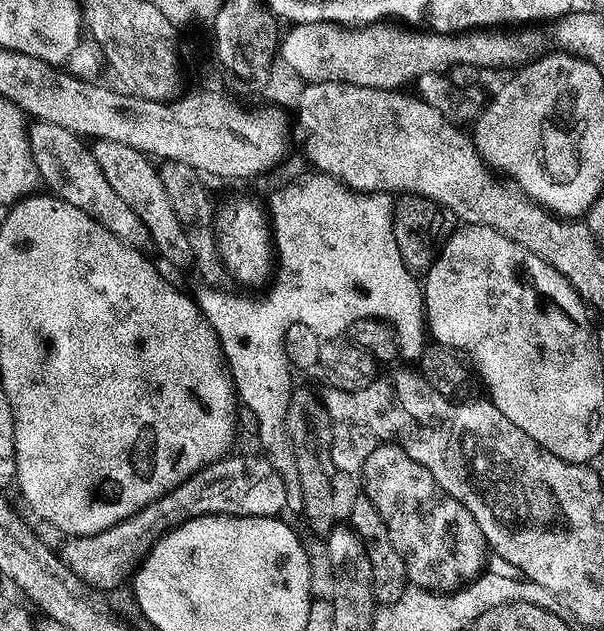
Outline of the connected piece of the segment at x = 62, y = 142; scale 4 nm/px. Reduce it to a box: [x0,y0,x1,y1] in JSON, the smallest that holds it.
[28,121,148,249]

